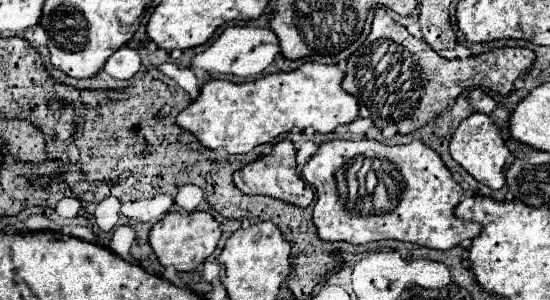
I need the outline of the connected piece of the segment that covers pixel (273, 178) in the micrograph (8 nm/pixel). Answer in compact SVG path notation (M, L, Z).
M281 141L273 147L271 155L261 157L249 165L245 165L241 171L235 173L235 185L245 193L245 195L267 195L297 207L307 207L313 201L313 189L309 183L305 183L297 175L297 161L295 161L295 147L291 141Z

